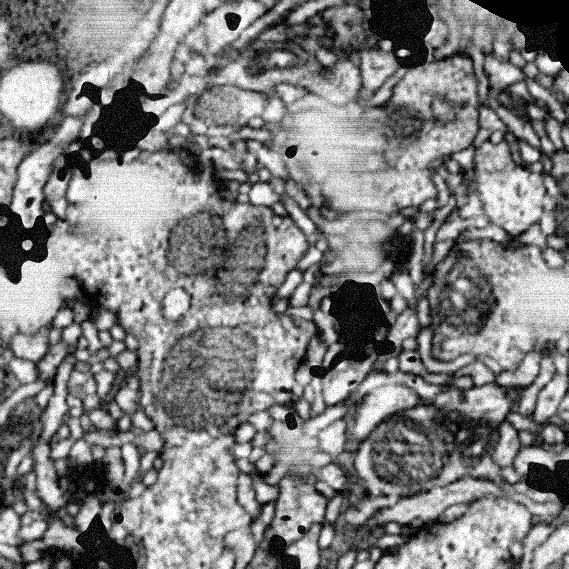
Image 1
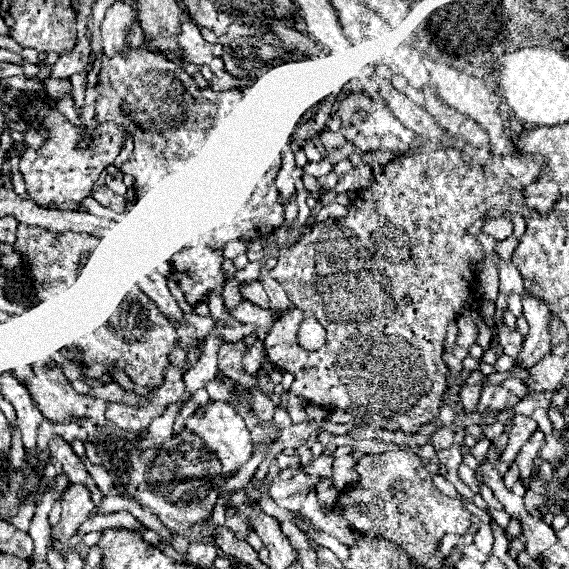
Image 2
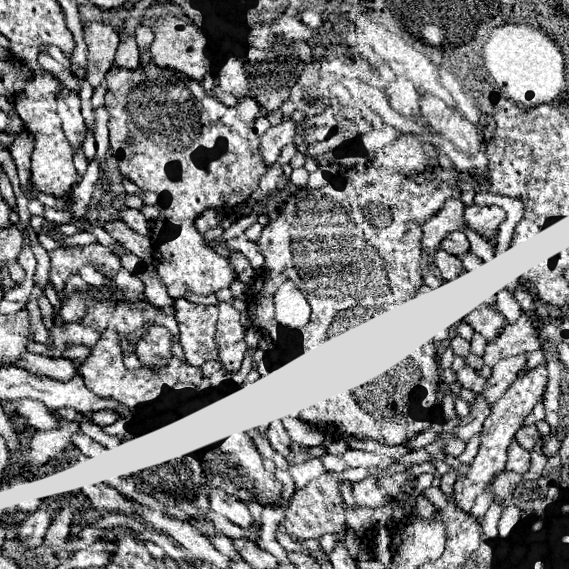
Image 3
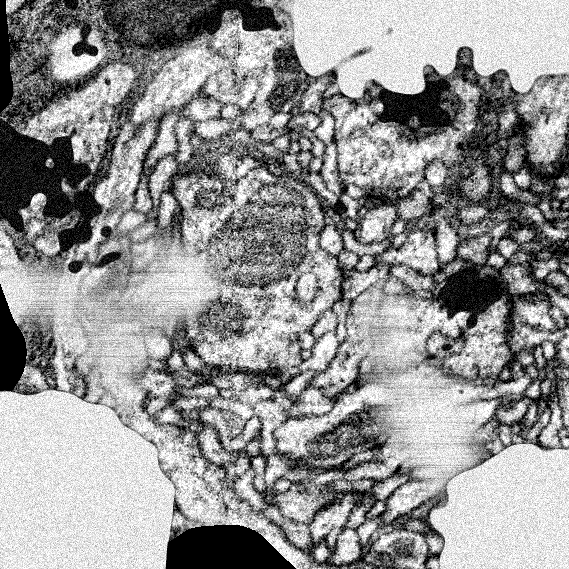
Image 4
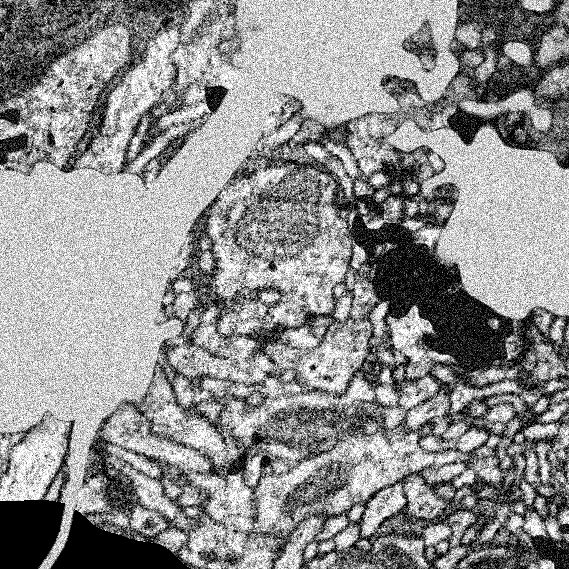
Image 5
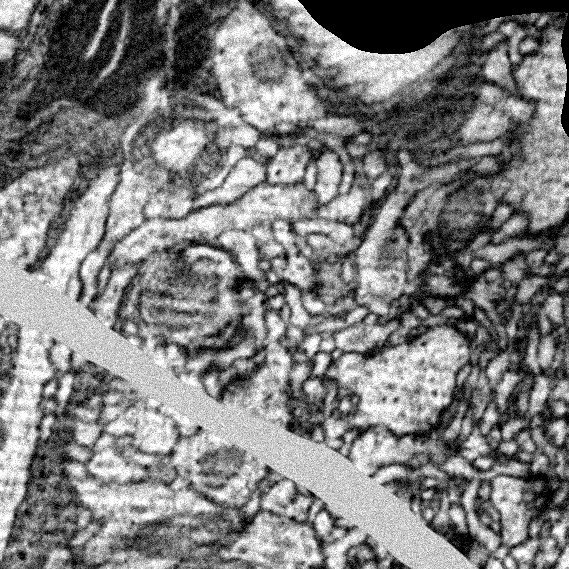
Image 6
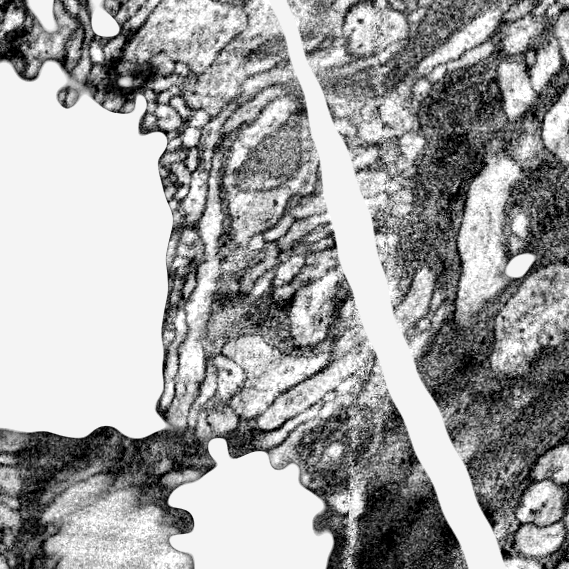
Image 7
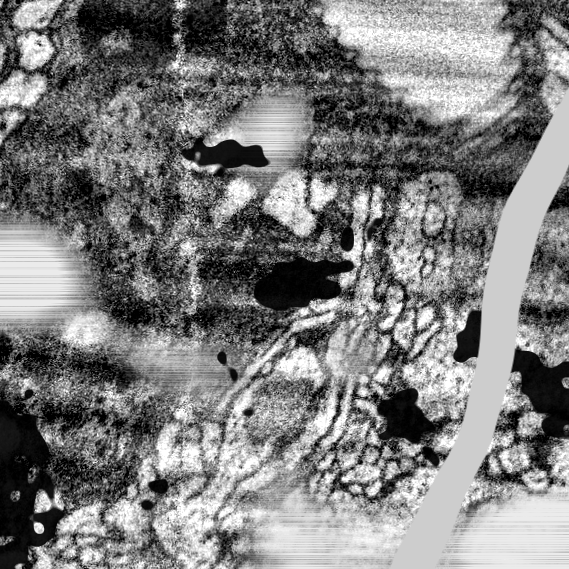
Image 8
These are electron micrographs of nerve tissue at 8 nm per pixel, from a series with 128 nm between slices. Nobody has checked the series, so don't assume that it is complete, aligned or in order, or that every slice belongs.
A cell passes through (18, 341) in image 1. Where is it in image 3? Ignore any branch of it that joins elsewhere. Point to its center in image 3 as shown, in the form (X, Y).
(505, 416)

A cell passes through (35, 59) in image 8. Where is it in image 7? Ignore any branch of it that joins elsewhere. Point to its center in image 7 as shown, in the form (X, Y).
(542, 502)

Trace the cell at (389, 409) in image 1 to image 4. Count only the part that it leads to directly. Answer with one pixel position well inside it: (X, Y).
(361, 420)

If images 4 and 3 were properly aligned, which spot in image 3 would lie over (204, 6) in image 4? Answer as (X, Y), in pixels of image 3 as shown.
(391, 14)

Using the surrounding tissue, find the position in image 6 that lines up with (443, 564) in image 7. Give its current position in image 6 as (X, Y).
(74, 35)

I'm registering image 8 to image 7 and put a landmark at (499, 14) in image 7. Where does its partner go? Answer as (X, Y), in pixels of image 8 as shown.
(59, 548)

